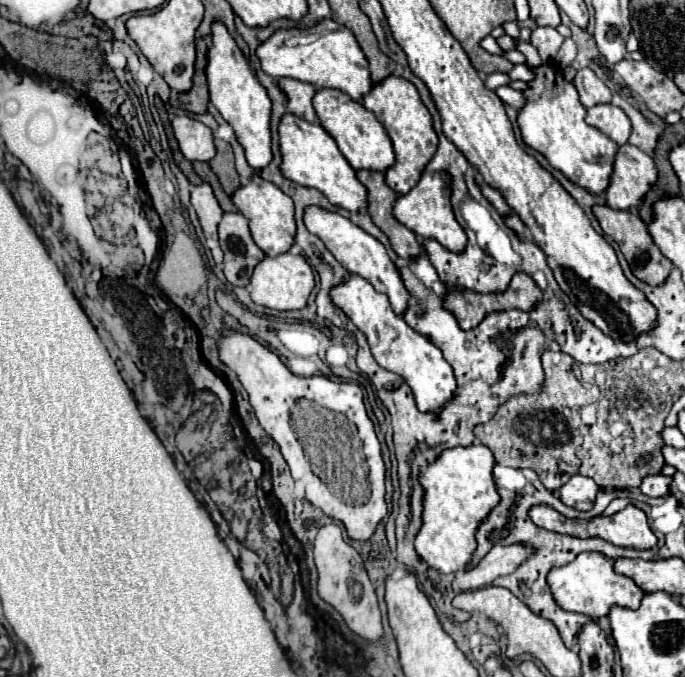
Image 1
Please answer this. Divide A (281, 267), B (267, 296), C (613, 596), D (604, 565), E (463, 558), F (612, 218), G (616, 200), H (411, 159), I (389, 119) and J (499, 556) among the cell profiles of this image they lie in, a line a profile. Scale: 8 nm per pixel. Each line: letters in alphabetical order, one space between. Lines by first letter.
A B
C D
E
F
G
H I
J

